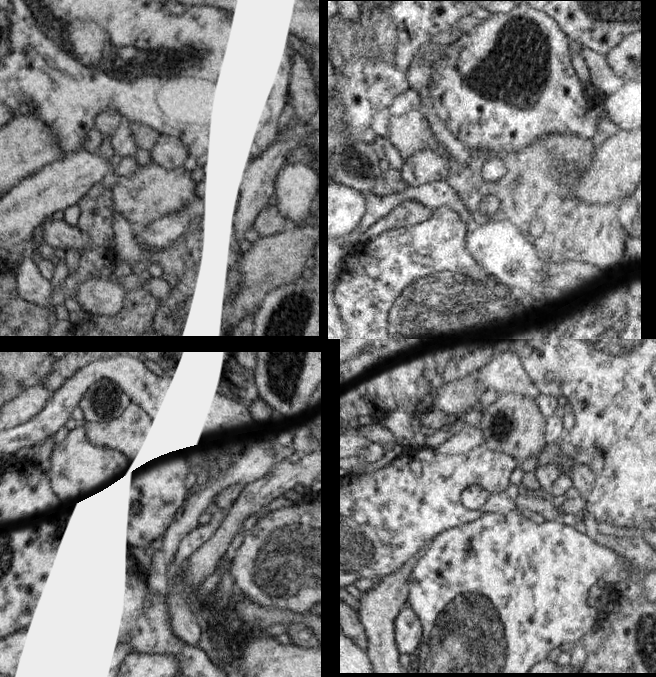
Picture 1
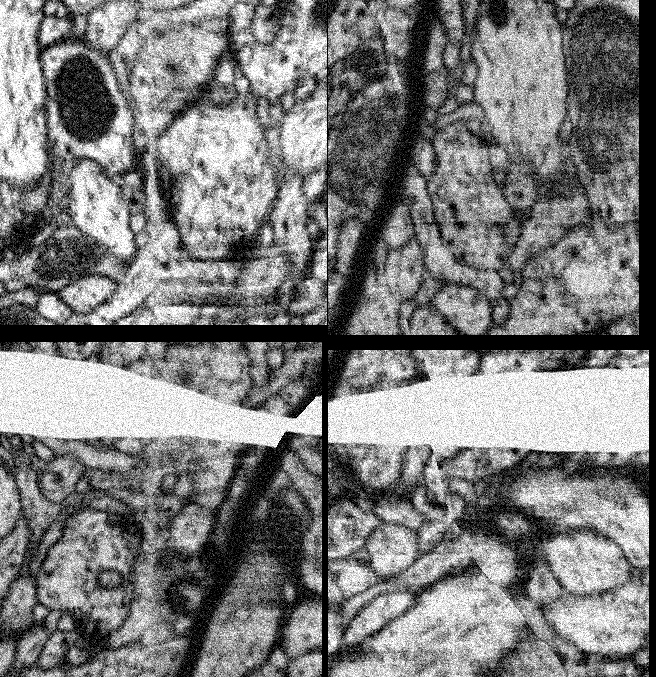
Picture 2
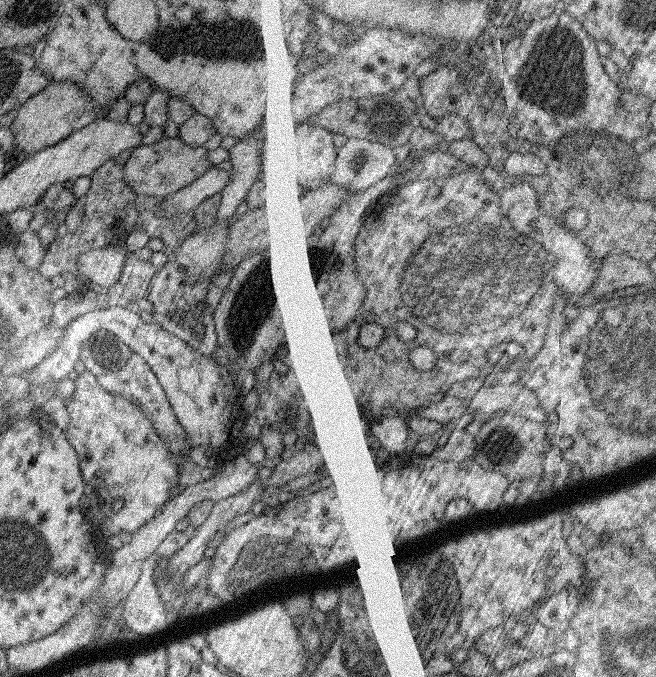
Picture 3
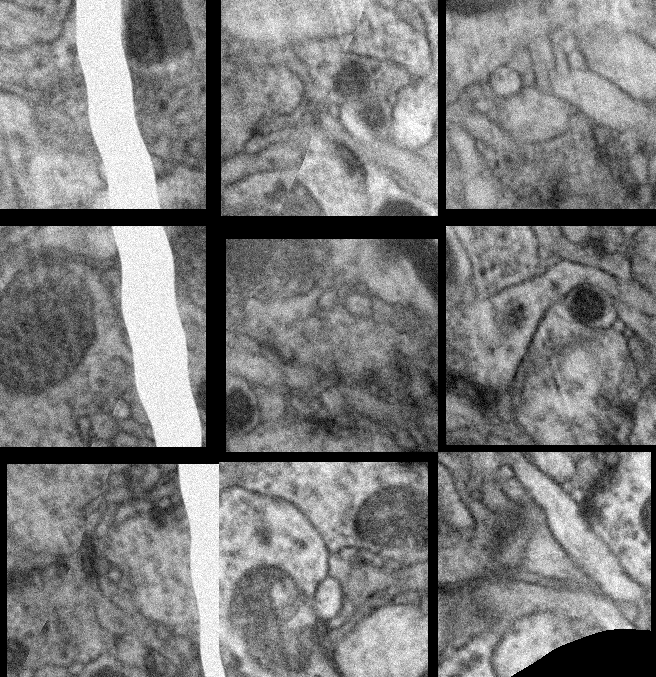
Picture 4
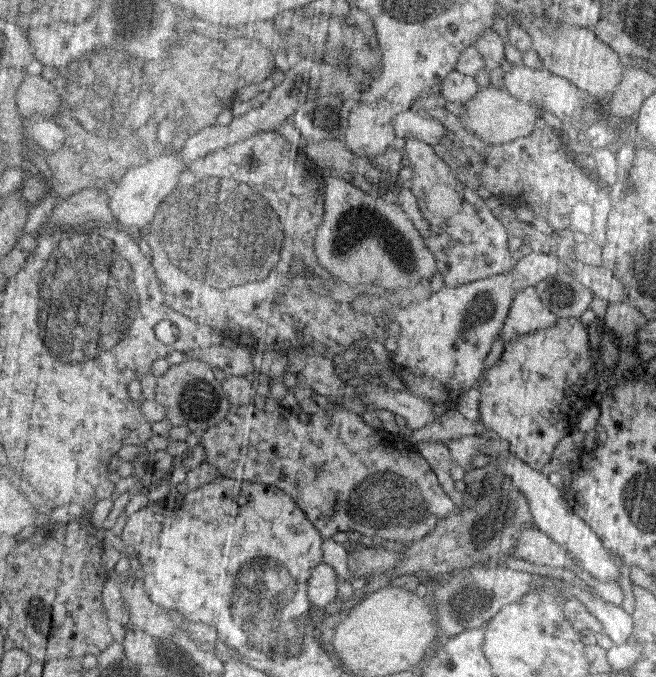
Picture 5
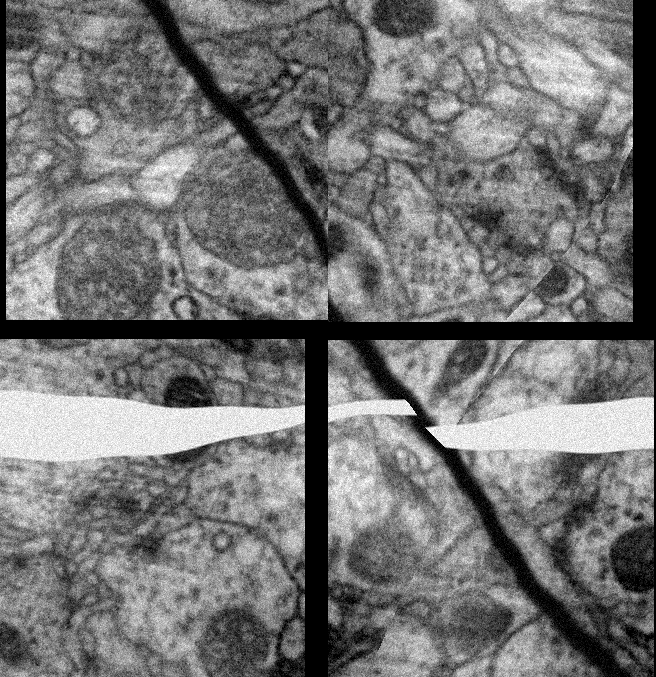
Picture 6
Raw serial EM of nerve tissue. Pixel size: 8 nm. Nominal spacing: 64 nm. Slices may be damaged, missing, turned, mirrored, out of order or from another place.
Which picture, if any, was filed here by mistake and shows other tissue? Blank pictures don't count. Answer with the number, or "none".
2

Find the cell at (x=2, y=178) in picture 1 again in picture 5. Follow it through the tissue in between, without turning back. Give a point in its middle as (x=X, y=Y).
(x=578, y=54)

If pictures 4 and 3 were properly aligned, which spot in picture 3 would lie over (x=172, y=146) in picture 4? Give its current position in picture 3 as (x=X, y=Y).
(x=552, y=197)

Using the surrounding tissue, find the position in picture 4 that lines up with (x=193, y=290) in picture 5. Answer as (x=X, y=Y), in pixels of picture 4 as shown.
(x=200, y=322)

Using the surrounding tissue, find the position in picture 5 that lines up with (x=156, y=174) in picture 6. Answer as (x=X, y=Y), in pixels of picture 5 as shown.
(x=125, y=195)

